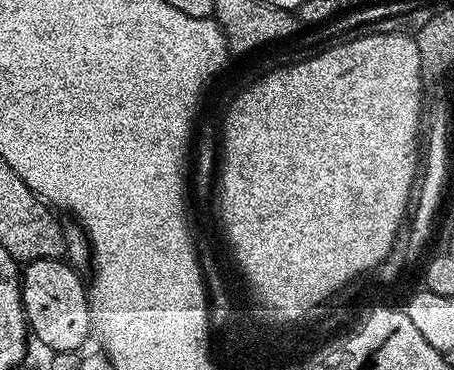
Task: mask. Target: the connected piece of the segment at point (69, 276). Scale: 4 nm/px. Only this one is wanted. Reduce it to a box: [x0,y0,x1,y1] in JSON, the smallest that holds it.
[20,259,91,353]

